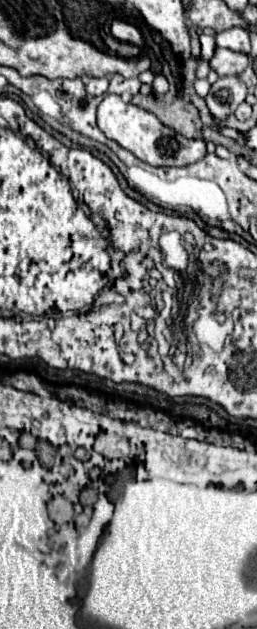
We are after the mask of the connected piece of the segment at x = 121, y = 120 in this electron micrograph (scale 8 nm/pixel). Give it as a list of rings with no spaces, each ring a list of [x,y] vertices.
[[[104,95],[102,103],[98,105],[98,127],[106,133],[106,137],[114,139],[118,145],[132,151],[140,161],[152,167],[184,167],[200,161],[206,155],[206,143],[202,139],[182,137],[174,129],[166,127],[154,113],[132,103],[124,103],[118,95]]]

